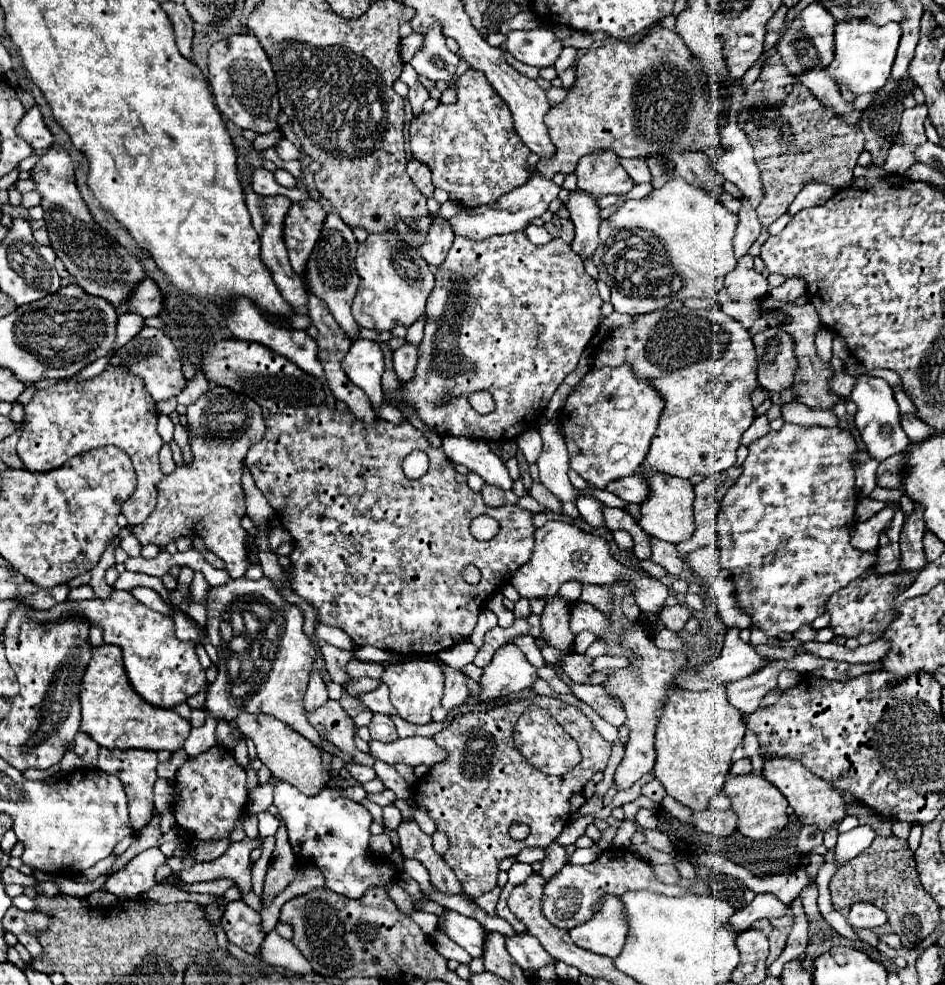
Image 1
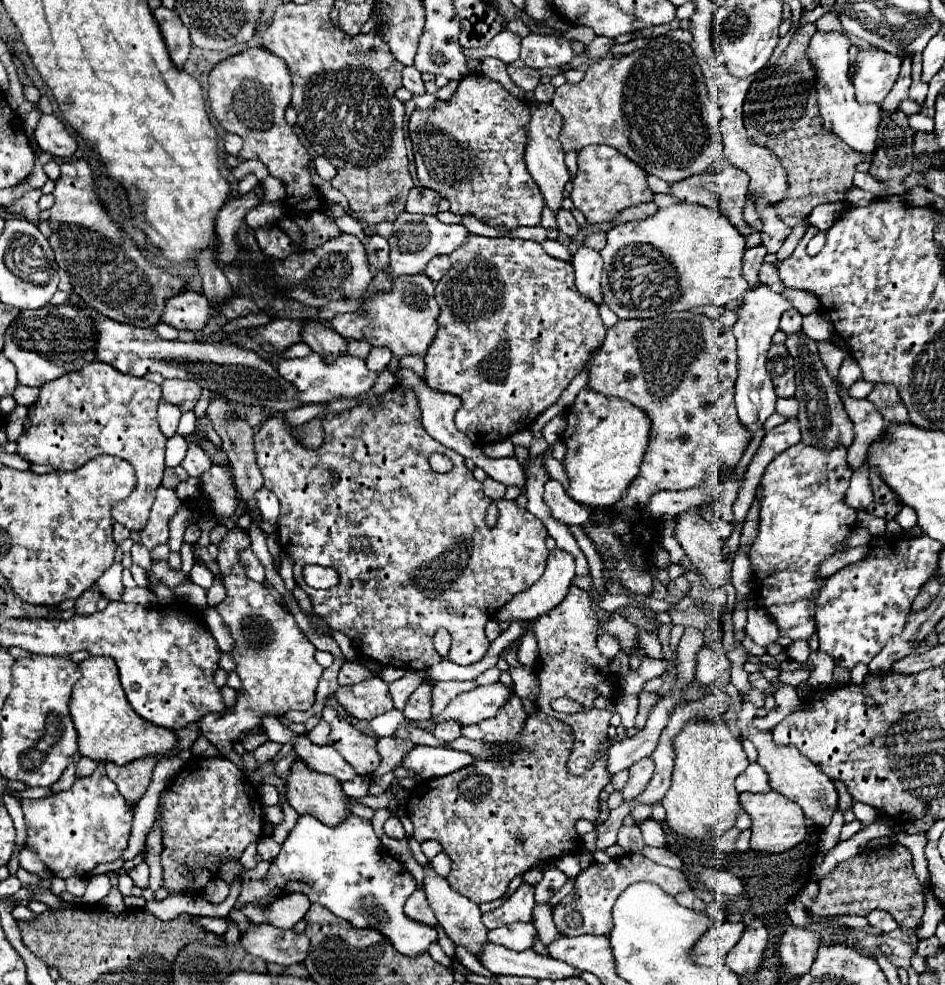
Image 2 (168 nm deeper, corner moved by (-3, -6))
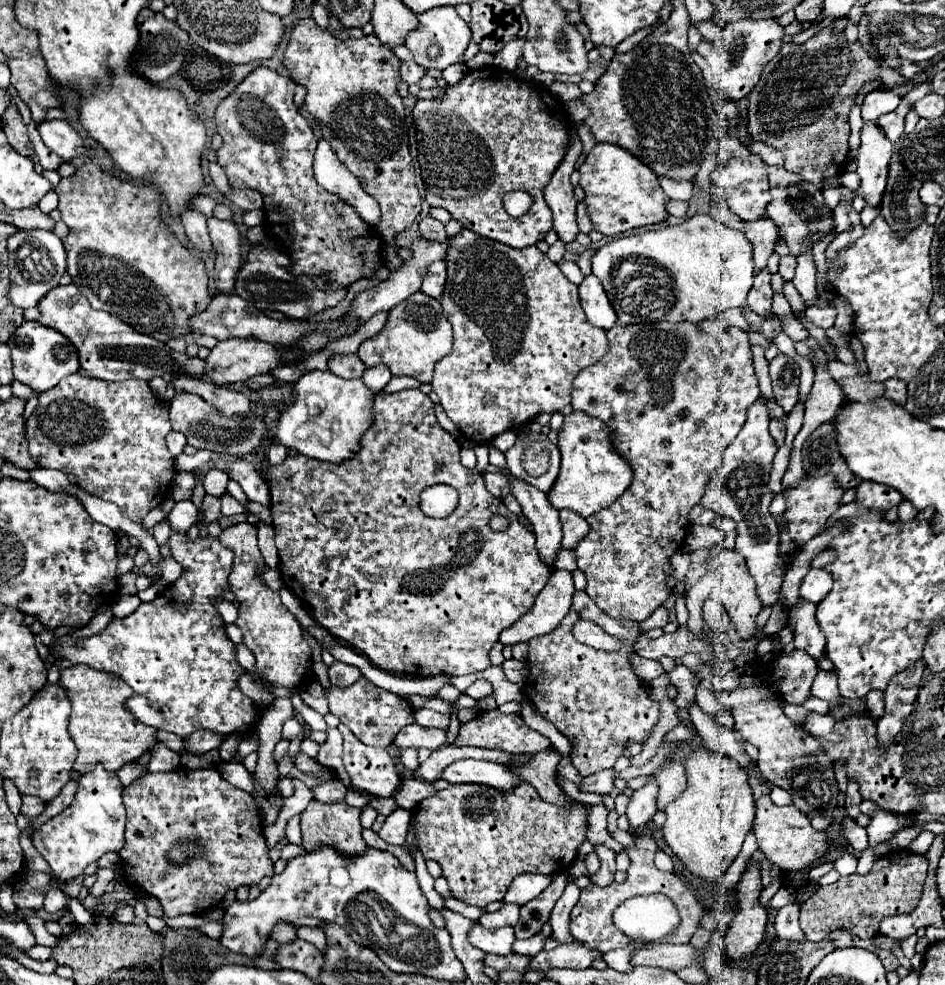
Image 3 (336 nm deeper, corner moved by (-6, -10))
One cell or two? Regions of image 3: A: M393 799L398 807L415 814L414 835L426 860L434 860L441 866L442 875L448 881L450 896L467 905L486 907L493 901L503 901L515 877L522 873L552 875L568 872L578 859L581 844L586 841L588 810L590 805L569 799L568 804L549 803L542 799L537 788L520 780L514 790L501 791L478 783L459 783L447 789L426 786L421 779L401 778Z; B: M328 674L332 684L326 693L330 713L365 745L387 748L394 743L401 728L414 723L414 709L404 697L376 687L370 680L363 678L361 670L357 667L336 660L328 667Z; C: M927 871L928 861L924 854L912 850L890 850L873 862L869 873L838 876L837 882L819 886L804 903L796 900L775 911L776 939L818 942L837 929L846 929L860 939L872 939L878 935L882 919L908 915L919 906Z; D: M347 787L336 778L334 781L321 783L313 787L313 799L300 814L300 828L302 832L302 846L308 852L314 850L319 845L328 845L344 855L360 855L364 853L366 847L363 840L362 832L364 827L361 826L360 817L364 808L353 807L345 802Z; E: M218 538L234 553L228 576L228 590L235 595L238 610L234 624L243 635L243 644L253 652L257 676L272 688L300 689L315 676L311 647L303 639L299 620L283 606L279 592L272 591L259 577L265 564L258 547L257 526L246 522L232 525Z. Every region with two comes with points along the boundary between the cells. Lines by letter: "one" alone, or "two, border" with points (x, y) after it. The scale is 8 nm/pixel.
A: two, border (439, 791), (424, 798), (413, 810)
B: two, border (362, 678), (348, 686), (332, 686)
C: two, border (800, 904), (798, 923), (802, 933), (808, 939)
D: two, border (313, 798), (325, 802), (343, 800)
E: one

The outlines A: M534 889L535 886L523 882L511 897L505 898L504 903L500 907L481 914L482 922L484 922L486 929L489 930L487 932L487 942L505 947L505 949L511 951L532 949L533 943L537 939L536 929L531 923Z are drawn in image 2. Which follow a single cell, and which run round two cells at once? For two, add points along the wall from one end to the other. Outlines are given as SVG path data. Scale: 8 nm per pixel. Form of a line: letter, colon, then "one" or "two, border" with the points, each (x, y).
A: two, border (530, 922), (515, 921), (489, 930)

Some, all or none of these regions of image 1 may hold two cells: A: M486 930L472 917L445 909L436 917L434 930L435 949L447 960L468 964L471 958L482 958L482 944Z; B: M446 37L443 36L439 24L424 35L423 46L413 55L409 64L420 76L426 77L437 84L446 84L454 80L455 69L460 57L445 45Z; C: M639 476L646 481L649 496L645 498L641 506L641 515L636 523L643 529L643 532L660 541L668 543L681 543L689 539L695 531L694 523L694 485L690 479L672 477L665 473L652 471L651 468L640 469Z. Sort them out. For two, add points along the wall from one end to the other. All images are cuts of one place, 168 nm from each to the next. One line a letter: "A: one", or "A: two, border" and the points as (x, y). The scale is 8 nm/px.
A: two, border (435, 930), (442, 931), (471, 957)
B: one
C: one

